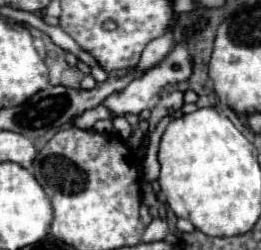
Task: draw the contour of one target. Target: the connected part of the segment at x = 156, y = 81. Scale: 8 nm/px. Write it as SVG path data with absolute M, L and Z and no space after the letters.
M181 43L149 73L145 73L139 79L133 79L123 91L109 95L103 101L103 105L115 115L141 113L143 109L151 107L151 103L157 99L159 91L165 85L189 79L189 75L191 75L191 55L187 43Z

